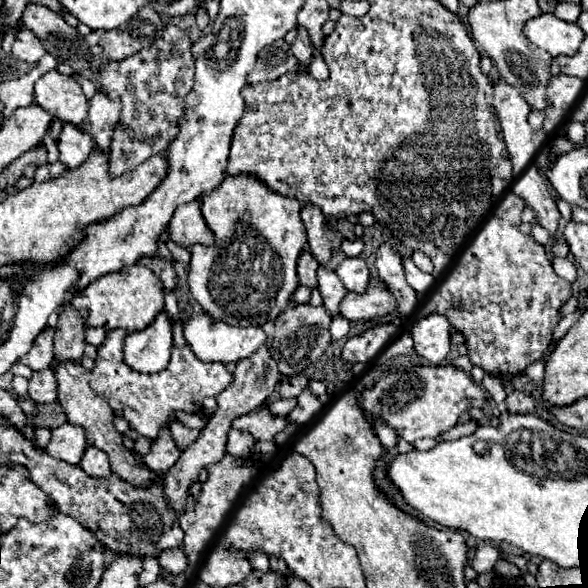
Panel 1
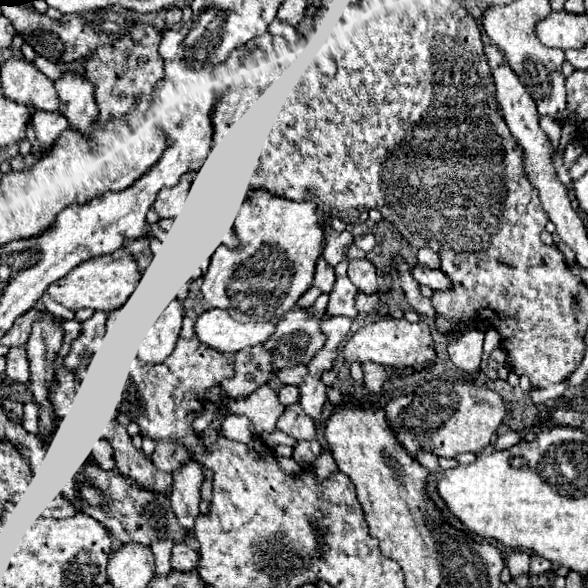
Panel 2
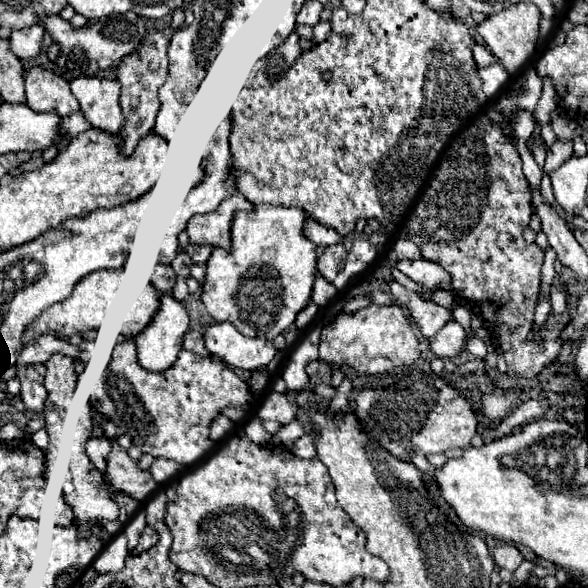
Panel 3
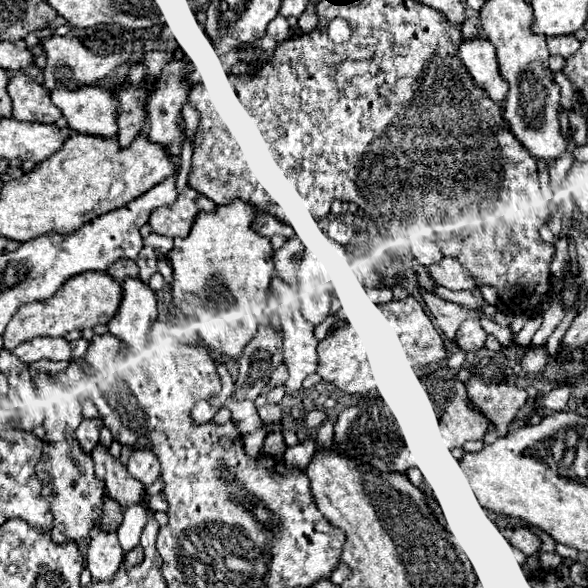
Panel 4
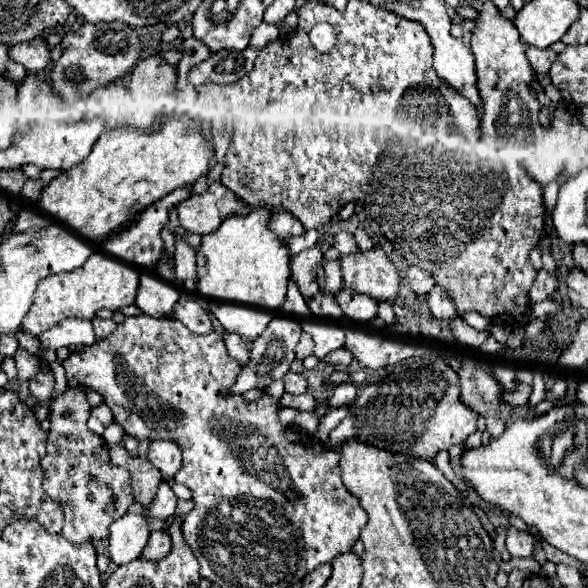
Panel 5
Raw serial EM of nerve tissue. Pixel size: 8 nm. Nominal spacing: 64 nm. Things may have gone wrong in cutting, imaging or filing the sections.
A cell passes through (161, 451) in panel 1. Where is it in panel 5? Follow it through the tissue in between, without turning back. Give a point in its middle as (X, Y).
(166, 455)

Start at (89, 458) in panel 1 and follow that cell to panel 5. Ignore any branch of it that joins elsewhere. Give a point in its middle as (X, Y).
(101, 418)

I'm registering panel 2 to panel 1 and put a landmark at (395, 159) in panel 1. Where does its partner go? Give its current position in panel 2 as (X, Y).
(403, 154)

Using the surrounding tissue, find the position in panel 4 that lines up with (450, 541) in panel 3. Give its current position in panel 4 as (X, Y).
(432, 544)

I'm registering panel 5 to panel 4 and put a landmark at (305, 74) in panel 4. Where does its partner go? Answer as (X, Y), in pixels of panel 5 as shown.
(291, 83)

